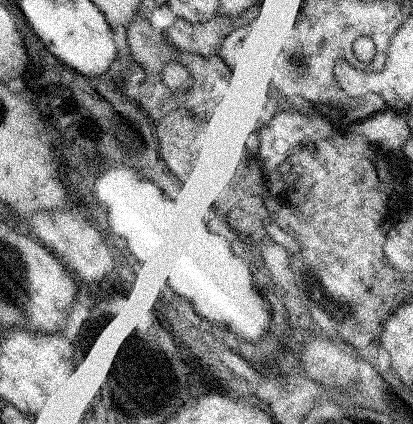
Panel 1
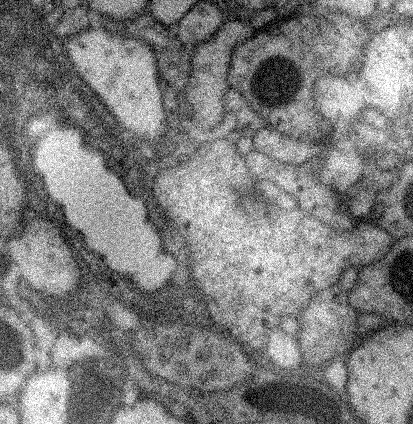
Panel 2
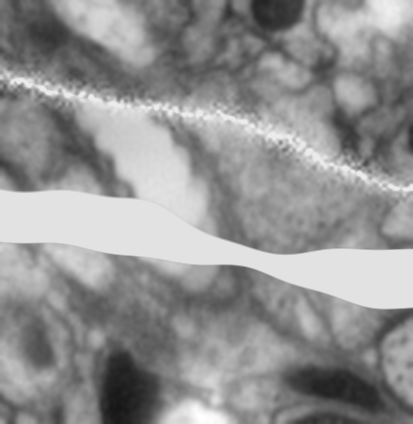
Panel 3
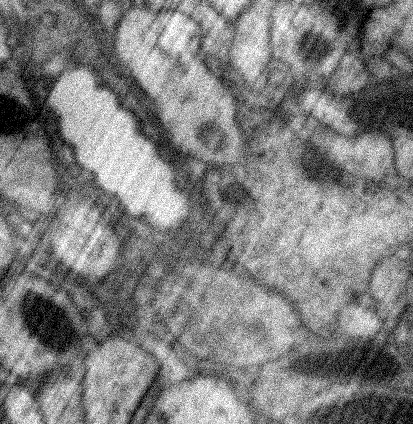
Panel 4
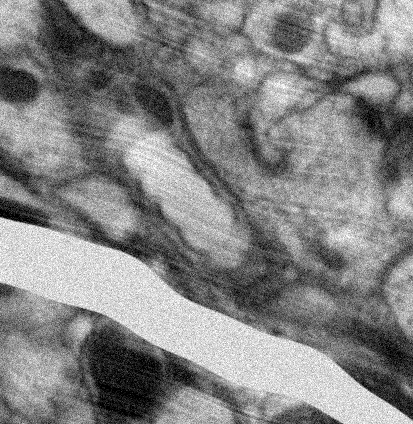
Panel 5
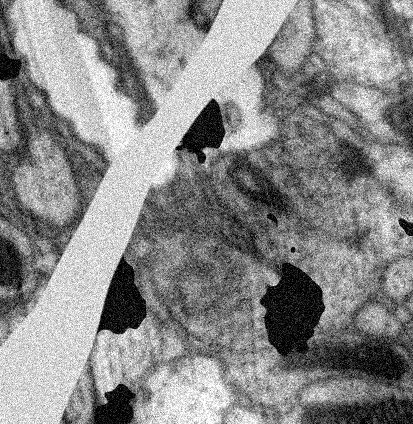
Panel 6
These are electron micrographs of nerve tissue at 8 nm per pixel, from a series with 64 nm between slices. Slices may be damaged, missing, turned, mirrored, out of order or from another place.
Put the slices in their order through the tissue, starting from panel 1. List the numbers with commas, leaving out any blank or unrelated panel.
1, 5, 3, 2, 4, 6

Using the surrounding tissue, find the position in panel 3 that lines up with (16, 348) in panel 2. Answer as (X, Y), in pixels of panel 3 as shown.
(48, 343)

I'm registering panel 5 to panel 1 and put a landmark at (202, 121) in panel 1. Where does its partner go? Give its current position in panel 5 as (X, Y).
(224, 102)

